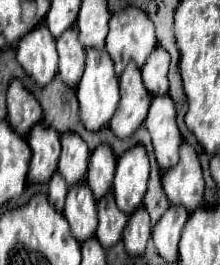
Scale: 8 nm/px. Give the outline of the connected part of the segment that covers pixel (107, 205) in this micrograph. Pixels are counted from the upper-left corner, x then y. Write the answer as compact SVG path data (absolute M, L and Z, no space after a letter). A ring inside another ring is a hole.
M108 193L102 201L98 201L96 239L102 241L104 249L110 249L120 241L122 231L126 227L126 221L128 221L128 215L118 209L112 193Z

